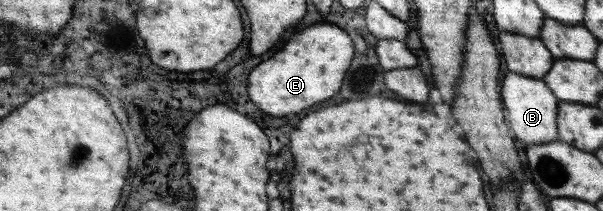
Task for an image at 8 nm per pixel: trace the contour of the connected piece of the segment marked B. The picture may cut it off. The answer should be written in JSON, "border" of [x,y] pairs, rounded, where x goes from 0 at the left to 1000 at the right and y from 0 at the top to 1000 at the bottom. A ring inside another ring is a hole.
{"border":[[[842,341],[833,389],[833,469],[841,526],[841,578],[847,626],[866,687],[907,682],[925,664],[924,550],[925,469],[904,389],[892,370],[874,370]]]}

